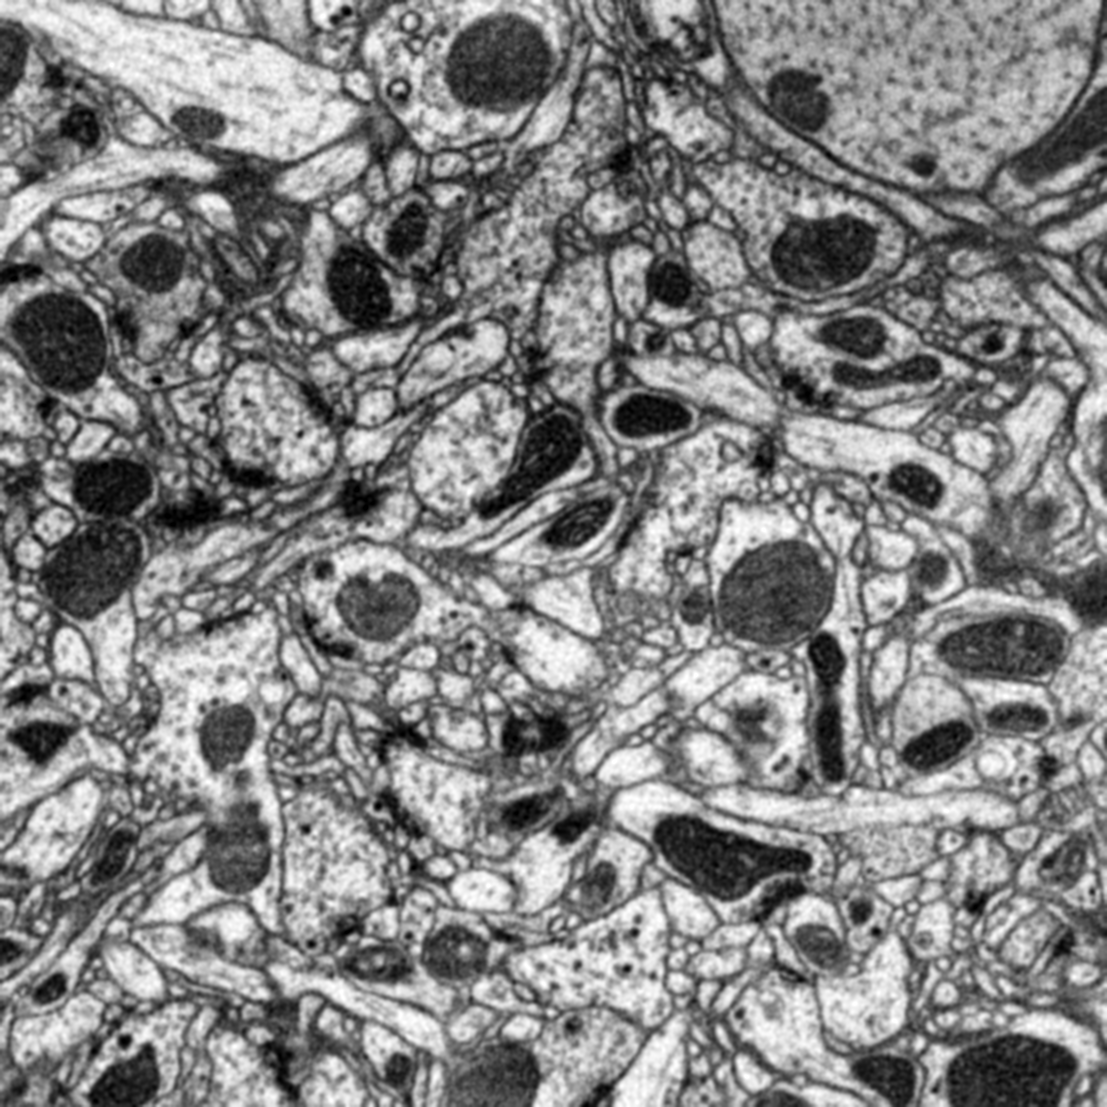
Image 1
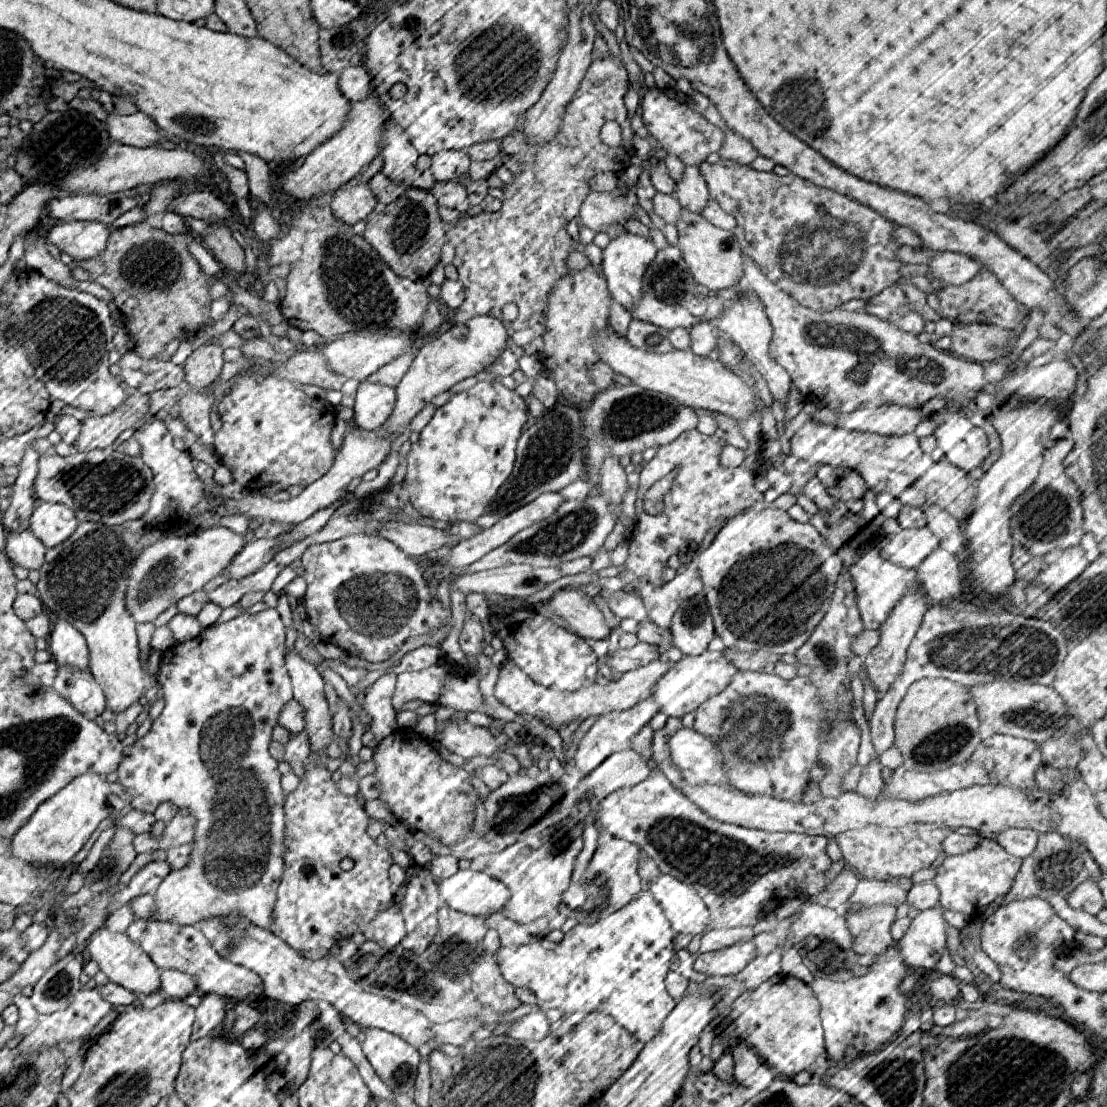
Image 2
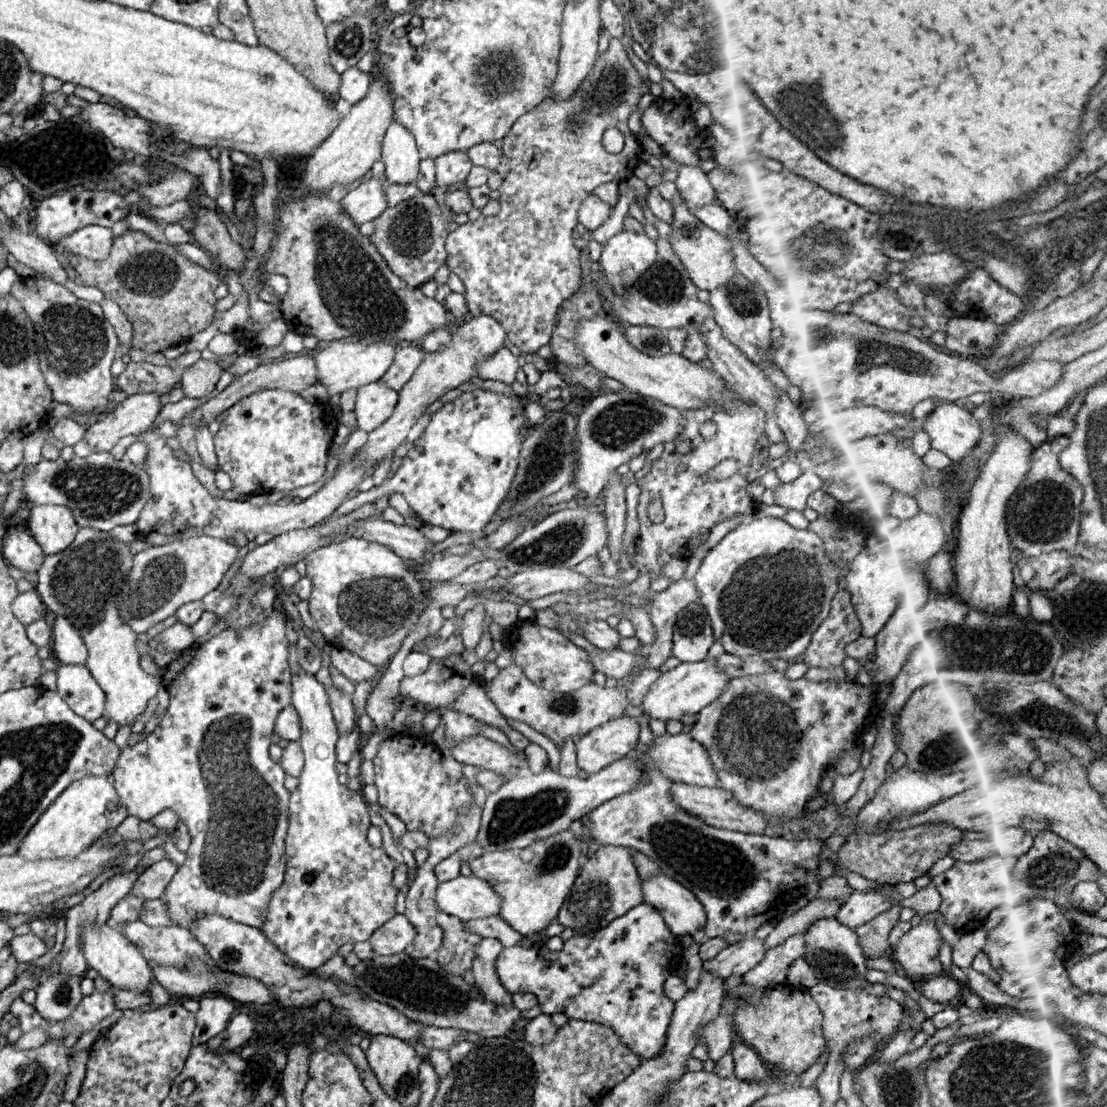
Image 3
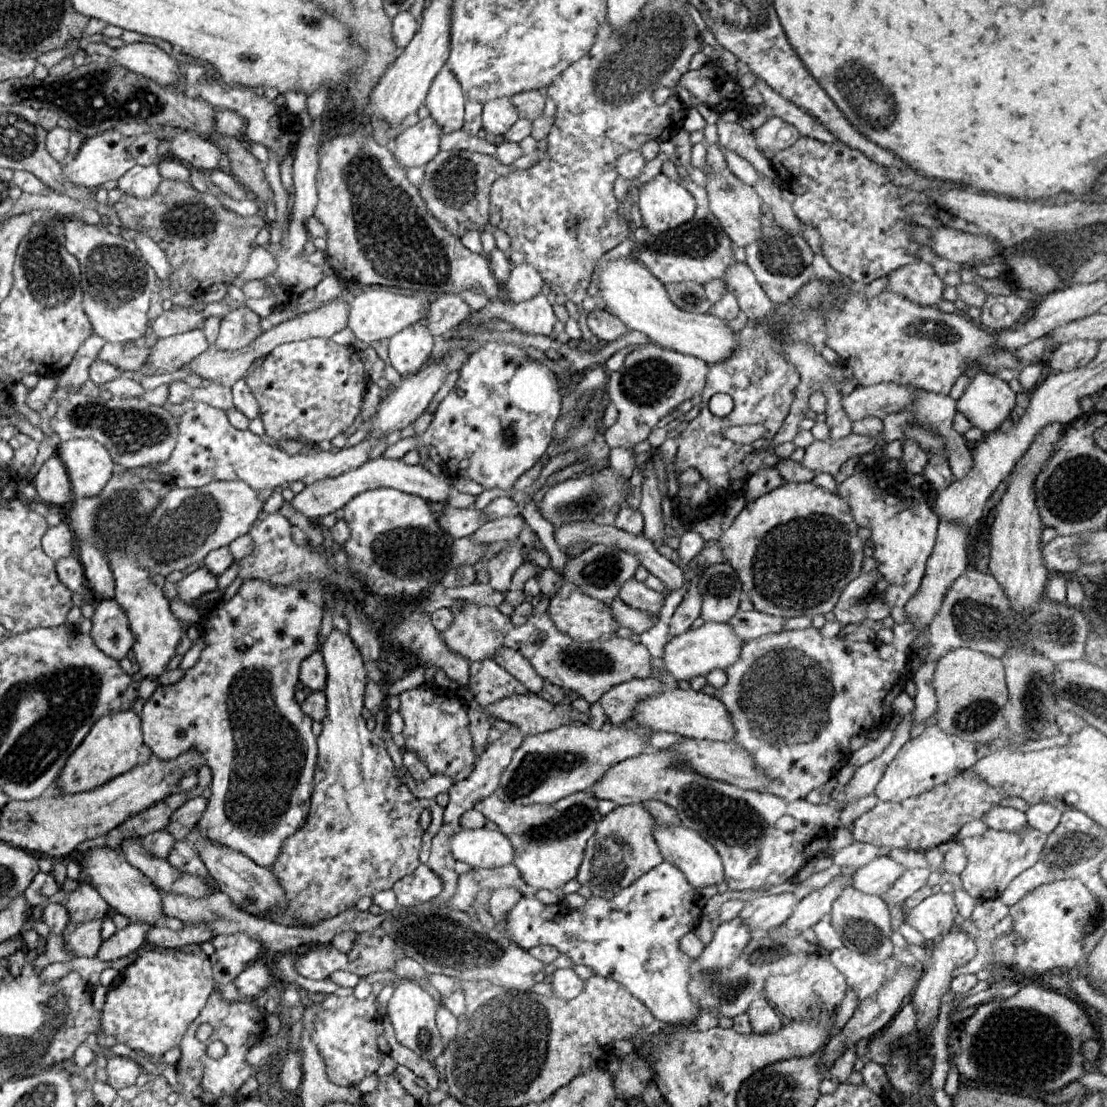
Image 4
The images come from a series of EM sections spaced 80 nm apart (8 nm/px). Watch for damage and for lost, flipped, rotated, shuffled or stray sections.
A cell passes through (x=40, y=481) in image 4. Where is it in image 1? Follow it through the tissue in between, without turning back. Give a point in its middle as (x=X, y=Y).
(x=29, y=553)

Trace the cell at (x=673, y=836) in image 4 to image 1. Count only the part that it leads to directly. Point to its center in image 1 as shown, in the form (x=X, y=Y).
(x=689, y=915)

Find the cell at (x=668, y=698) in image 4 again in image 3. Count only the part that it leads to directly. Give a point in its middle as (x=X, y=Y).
(x=680, y=759)

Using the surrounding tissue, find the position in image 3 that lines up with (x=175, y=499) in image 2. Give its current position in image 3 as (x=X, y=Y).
(x=176, y=503)

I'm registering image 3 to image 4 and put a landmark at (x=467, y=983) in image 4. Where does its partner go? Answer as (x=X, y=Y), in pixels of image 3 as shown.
(x=447, y=1033)

